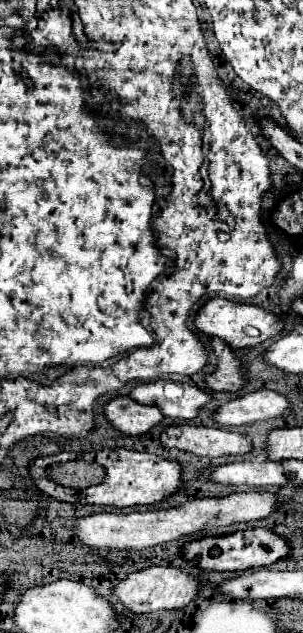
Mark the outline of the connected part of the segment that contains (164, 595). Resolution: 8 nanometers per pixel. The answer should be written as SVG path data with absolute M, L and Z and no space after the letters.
M147 567L147 569L131 573L125 581L115 585L113 593L115 593L115 597L119 597L119 601L127 609L131 609L135 613L151 613L151 611L163 611L163 609L167 609L167 611L183 609L191 601L197 599L199 589L201 589L201 581L197 577L193 577L191 573L185 573L175 567Z

